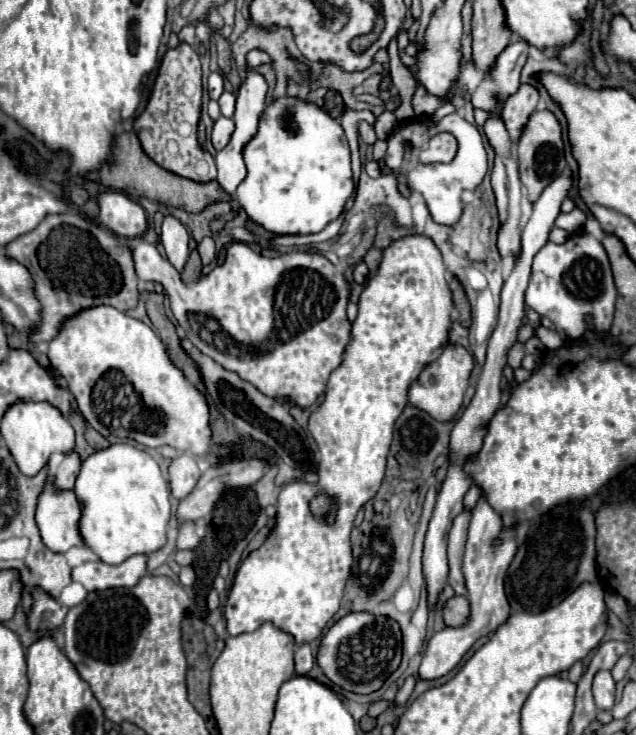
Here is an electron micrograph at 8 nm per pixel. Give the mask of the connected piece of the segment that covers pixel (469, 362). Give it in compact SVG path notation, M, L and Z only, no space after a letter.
M448 343L442 355L430 365L426 365L418 375L418 379L410 385L408 405L428 411L428 415L432 415L436 421L450 421L462 407L462 399L468 389L472 369L474 369L474 357L462 345Z

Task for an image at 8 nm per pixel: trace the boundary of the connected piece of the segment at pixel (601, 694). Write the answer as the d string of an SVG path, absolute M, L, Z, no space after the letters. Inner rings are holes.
M598 671L592 683L592 693L596 707L600 711L610 711L616 703L616 683L610 675L610 671Z

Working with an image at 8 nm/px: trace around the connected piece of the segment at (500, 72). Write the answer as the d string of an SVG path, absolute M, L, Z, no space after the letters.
M518 41L508 45L500 57L496 59L494 67L486 73L484 81L478 85L474 95L470 97L474 107L486 111L500 111L500 101L506 101L508 95L516 93L520 87L520 71L528 57L528 43Z

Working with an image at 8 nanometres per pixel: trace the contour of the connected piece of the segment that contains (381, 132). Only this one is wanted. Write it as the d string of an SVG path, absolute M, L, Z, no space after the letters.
M384 111L380 117L378 117L378 121L376 121L376 137L378 139L386 139L392 131L394 131L394 127L398 125L398 119L394 117L394 113L392 111Z

